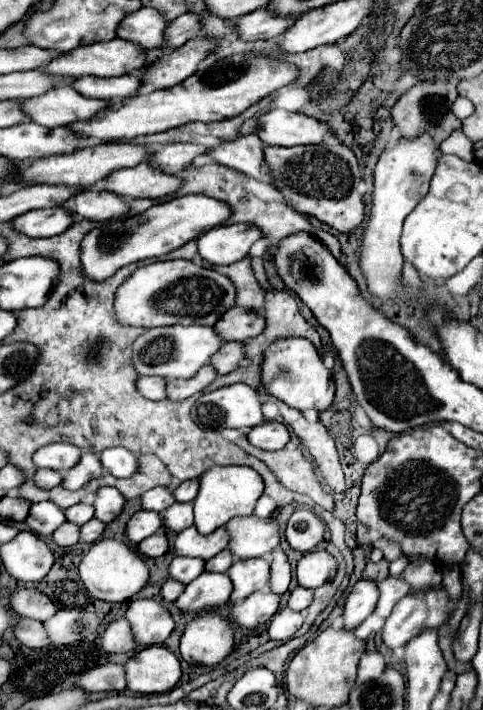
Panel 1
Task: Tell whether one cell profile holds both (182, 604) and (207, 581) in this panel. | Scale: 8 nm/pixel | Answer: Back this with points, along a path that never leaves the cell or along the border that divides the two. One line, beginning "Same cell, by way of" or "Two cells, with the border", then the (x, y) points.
Same cell, by way of (193, 589)

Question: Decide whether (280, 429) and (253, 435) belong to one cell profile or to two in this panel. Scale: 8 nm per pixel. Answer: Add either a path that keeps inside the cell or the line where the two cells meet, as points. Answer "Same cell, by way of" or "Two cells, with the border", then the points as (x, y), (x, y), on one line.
Same cell, by way of (280, 432)

